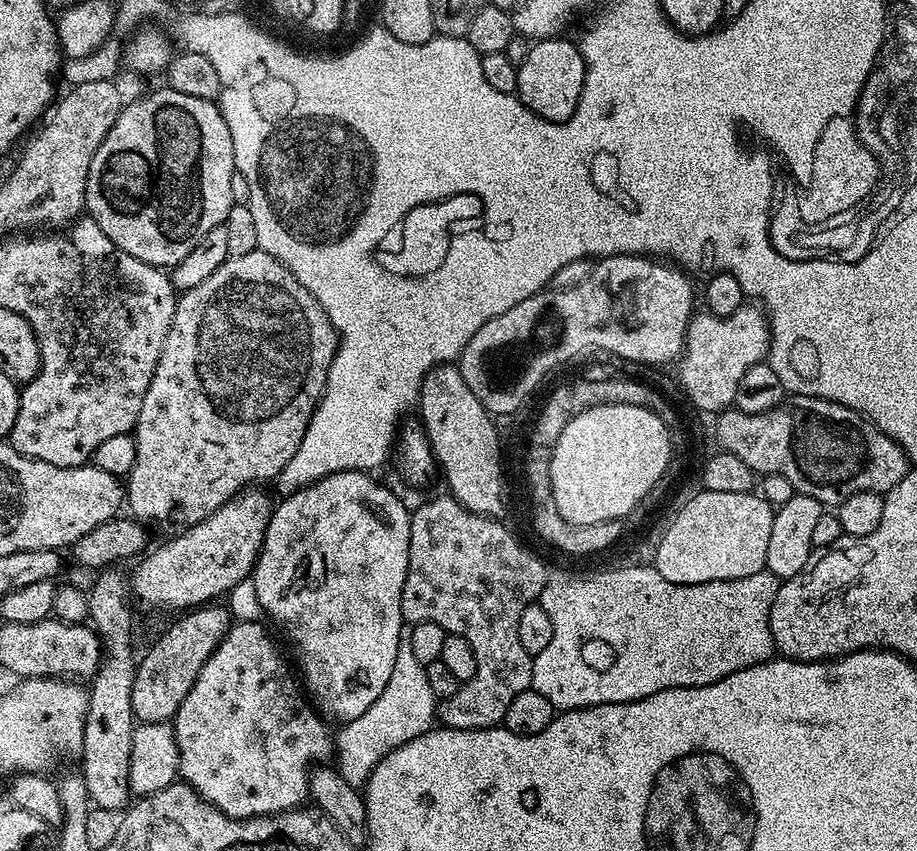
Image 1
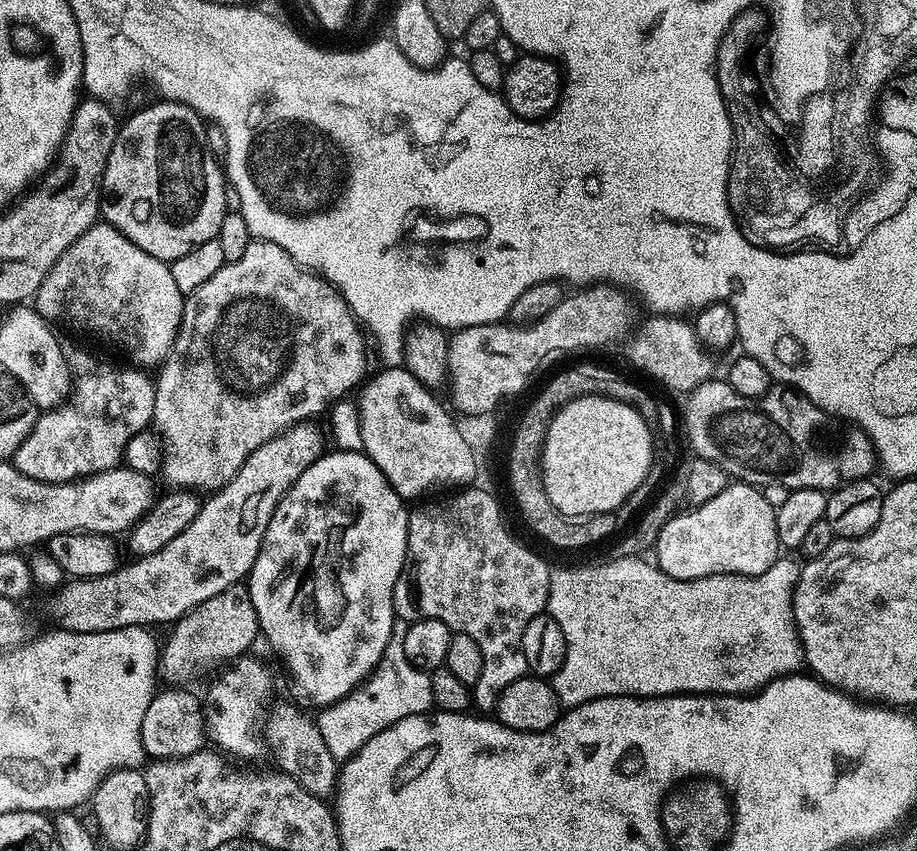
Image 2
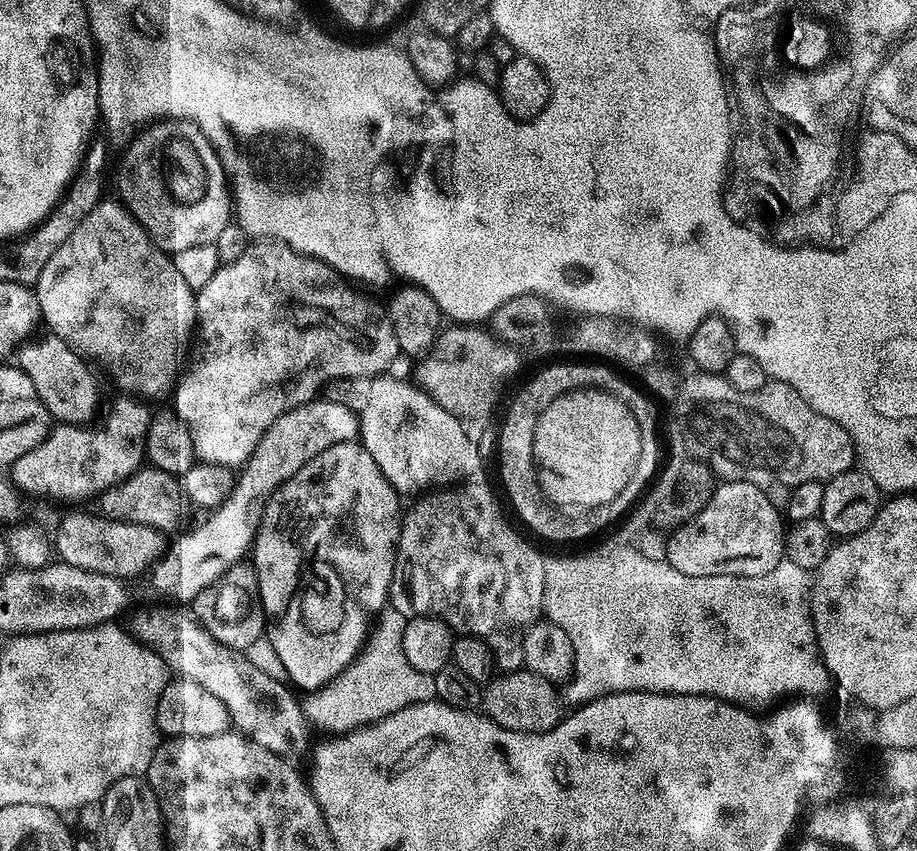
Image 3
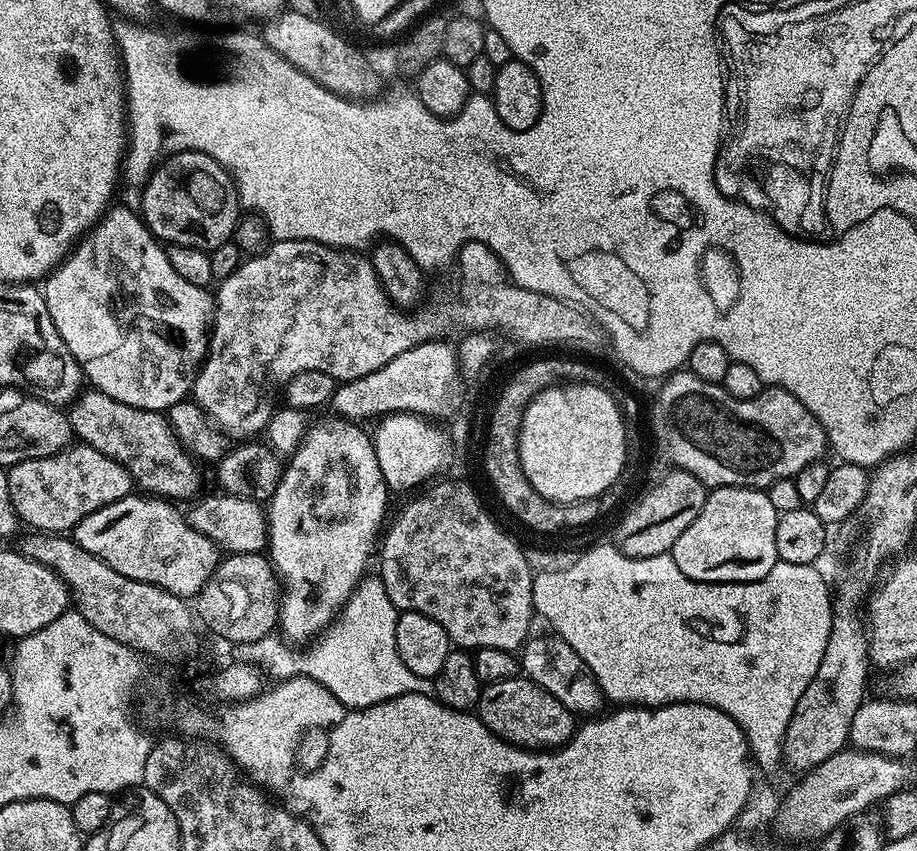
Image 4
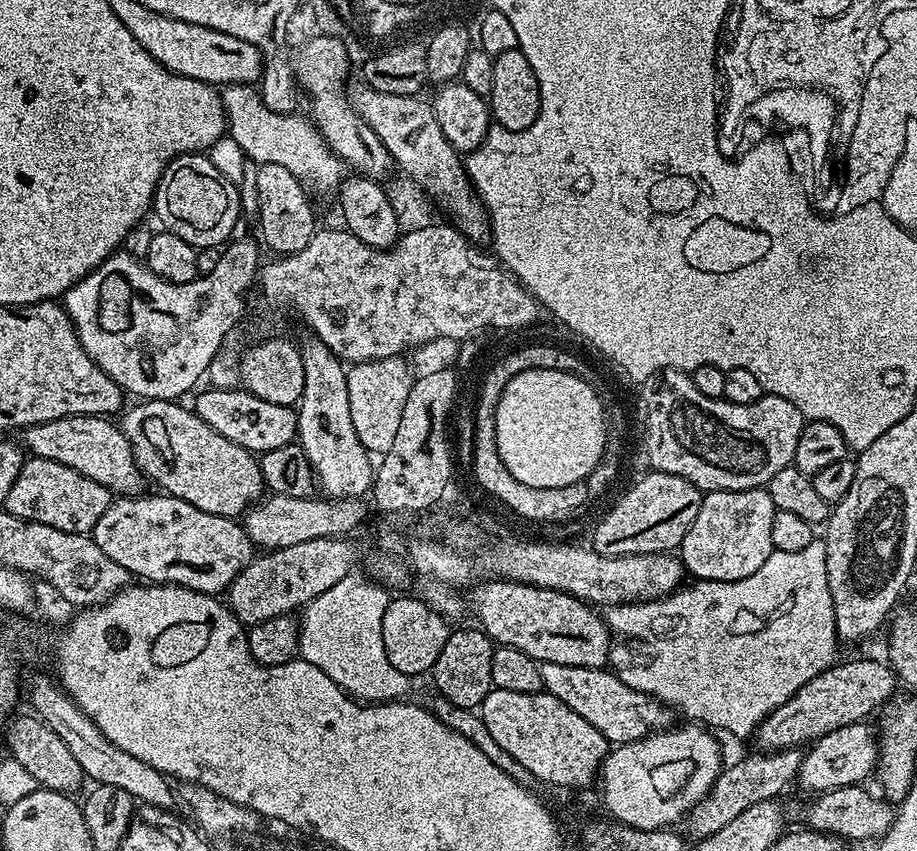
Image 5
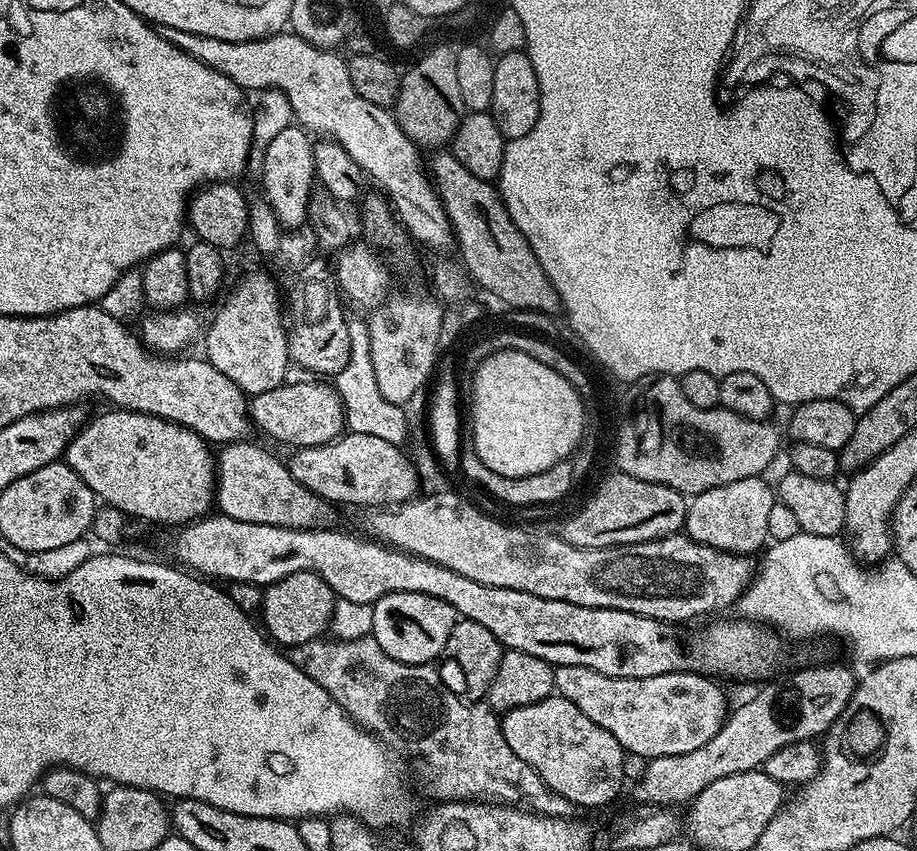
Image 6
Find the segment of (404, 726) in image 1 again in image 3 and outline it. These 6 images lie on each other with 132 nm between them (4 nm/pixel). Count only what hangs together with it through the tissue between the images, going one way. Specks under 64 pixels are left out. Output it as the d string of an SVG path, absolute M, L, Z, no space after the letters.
M391 606L381 609L360 652L327 684L303 697L304 715L313 725L326 728L330 734L343 734L364 728L411 704L436 699L435 675L414 670L406 662L406 654L402 654L402 630L406 630L408 621L409 617Z

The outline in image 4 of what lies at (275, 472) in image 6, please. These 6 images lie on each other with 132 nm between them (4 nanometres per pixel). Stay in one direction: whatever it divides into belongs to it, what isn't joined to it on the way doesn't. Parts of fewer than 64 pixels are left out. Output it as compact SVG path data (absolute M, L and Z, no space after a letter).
M95 390L81 391L67 413L75 439L89 444L98 454L106 454L106 458L114 458L139 487L140 484L144 487L141 489L145 493L172 502L191 501L197 495L200 468L165 413L126 406L126 402L118 402Z

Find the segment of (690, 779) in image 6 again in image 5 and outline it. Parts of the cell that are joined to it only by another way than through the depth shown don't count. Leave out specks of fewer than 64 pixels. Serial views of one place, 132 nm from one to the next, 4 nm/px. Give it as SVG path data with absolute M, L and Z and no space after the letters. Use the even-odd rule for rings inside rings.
M883 659L852 660L849 664L837 662L822 674L810 678L798 694L790 697L778 710L759 721L754 741L761 753L781 752L783 748L800 748L813 740L838 730L838 726L867 721L872 711L883 709L897 691L898 677ZM896 688L896 689L895 689ZM876 708L876 709L875 709Z

